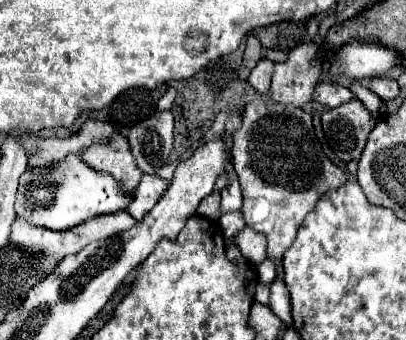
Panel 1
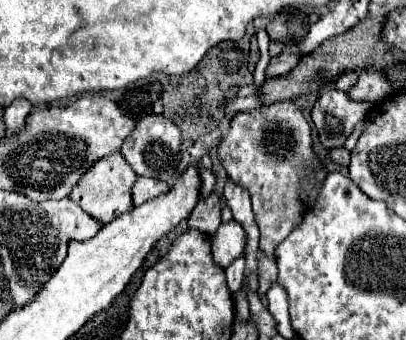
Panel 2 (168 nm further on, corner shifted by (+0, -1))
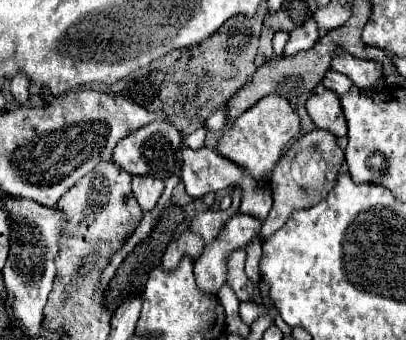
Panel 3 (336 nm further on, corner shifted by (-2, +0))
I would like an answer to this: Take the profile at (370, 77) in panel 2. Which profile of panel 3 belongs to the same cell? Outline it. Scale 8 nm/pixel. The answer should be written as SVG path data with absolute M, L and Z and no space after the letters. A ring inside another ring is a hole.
M330 70L330 72L326 72L326 76L322 78L322 86L324 86L326 90L332 90L332 92L336 92L338 96L342 96L342 94L348 92L348 88L352 86L352 82L350 82L350 78L346 78L344 74Z

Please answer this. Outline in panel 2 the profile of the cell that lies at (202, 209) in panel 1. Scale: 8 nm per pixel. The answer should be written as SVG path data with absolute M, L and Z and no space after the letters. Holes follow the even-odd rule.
M210 193L208 197L200 199L194 211L188 217L188 227L198 229L202 233L212 235L220 227L220 197L216 193Z

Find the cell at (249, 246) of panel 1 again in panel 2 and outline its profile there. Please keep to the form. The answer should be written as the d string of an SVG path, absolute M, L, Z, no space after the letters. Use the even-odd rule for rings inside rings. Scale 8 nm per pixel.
M238 221L222 223L218 231L210 237L210 241L216 265L226 269L234 259L242 257L246 247L246 231Z

